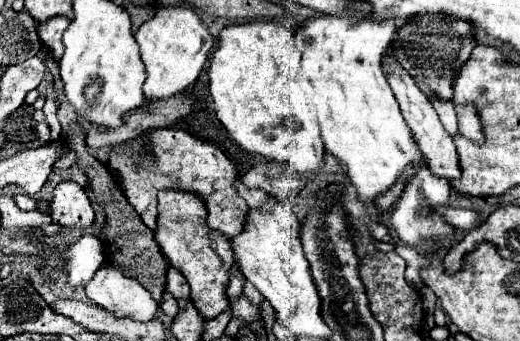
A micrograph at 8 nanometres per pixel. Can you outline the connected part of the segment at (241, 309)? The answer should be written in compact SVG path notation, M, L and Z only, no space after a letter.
M245 297L239 299L239 303L235 303L235 309L233 309L233 317L241 317L245 321L245 325L249 325L255 317L257 317L259 309L253 307Z

